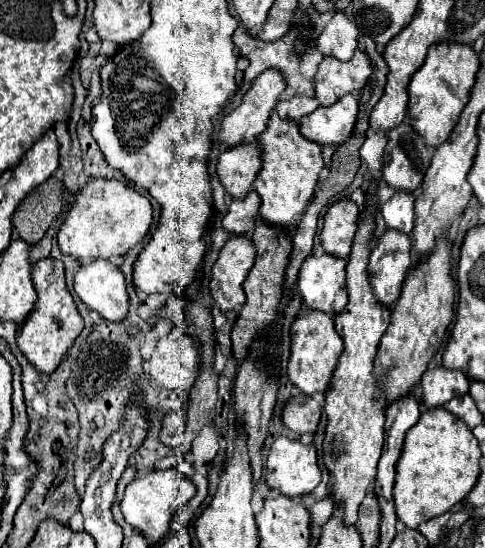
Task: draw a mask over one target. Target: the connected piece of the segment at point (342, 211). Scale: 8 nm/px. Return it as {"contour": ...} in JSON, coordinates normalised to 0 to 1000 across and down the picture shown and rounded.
{"contour":[[[711,359],[691,367],[670,392],[666,418],[658,429],[670,462],[711,473],[724,462],[736,403],[740,403],[740,378],[724,363]]]}

